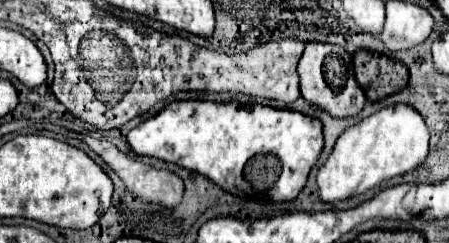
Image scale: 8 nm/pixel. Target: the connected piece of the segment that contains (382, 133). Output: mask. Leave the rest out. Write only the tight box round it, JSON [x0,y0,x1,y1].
[318,105,428,203]

